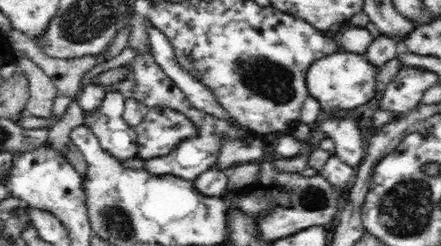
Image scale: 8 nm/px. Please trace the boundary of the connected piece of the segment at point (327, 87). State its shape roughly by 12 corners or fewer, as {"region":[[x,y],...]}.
{"region":[[344,50],[307,70],[321,114],[362,106],[375,96],[377,71]]}

